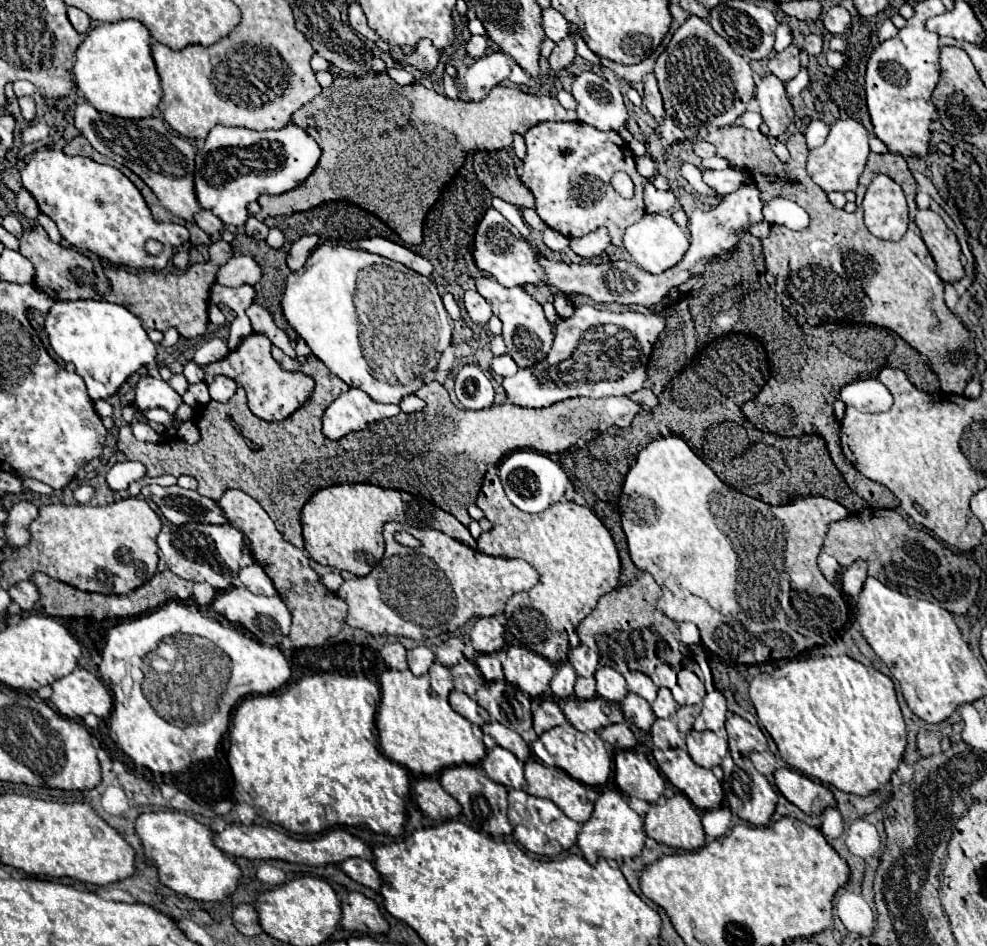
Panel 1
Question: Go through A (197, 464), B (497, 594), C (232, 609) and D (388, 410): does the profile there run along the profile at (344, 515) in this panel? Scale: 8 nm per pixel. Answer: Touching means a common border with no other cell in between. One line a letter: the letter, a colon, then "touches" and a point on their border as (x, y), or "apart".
A: touches (381, 487)
B: touches (413, 527)
C: apart
D: apart

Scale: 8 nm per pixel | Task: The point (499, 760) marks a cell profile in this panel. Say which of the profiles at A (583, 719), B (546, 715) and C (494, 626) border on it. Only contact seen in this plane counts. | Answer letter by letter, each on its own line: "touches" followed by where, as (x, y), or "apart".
A: apart
B: apart
C: apart

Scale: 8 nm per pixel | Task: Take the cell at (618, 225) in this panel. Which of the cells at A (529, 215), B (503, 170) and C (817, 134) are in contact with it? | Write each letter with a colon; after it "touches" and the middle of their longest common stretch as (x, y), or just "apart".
A: touches (540, 218)
B: touches (527, 189)
C: apart

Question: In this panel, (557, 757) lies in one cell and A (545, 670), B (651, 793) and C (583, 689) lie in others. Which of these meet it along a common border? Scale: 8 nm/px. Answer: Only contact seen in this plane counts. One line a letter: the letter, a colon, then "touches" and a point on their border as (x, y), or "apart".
A: apart
B: touches (612, 765)
C: apart

